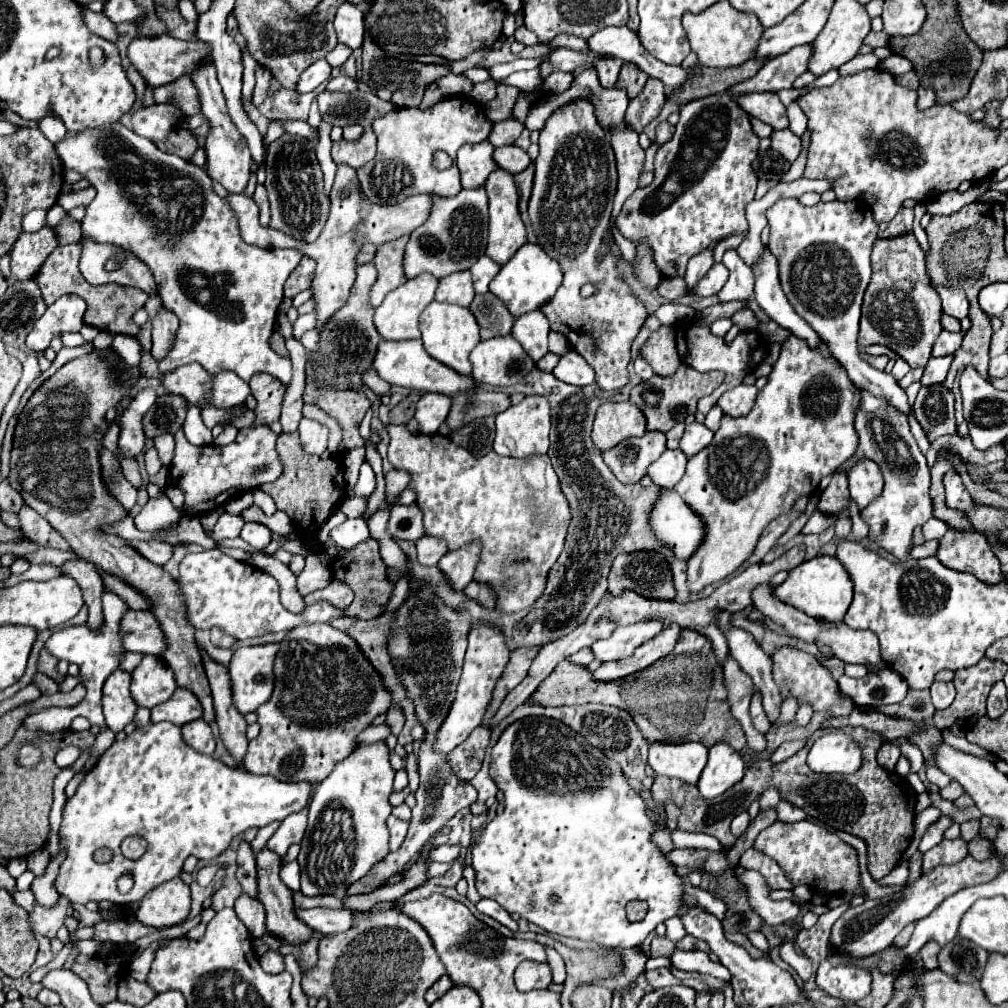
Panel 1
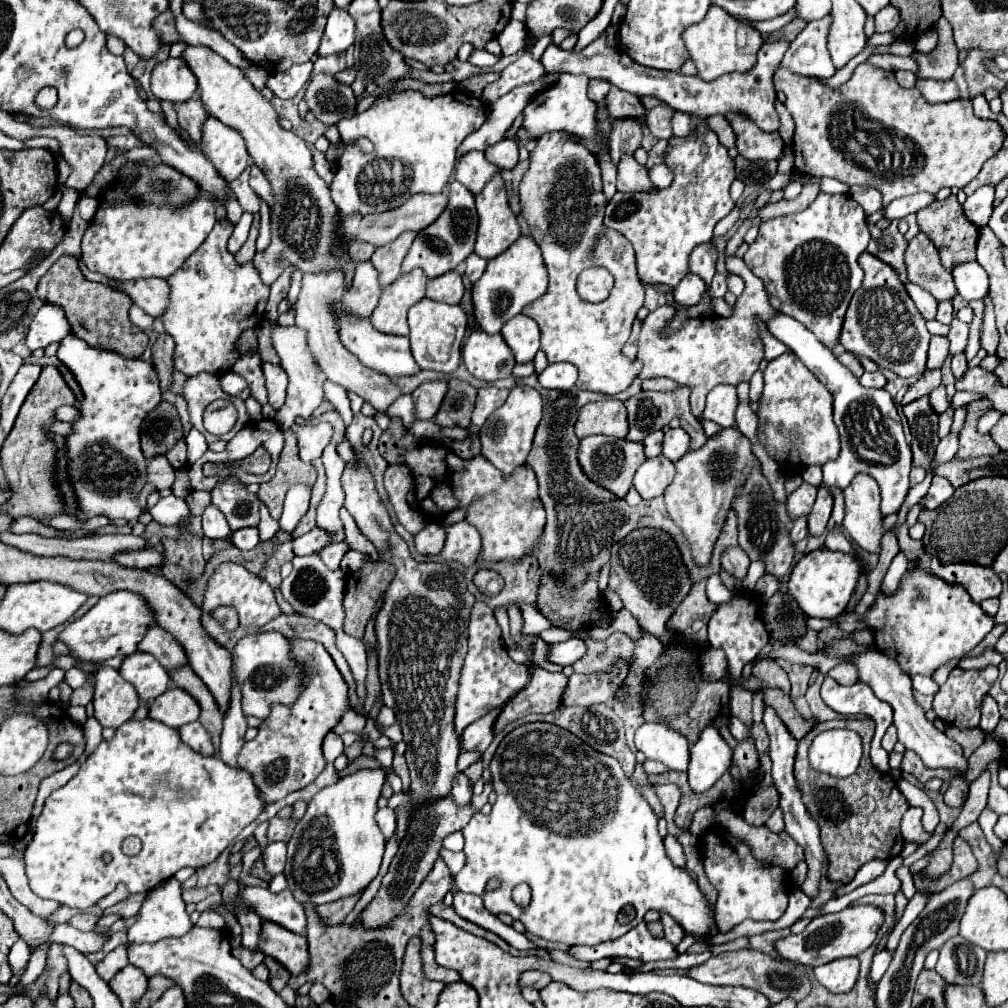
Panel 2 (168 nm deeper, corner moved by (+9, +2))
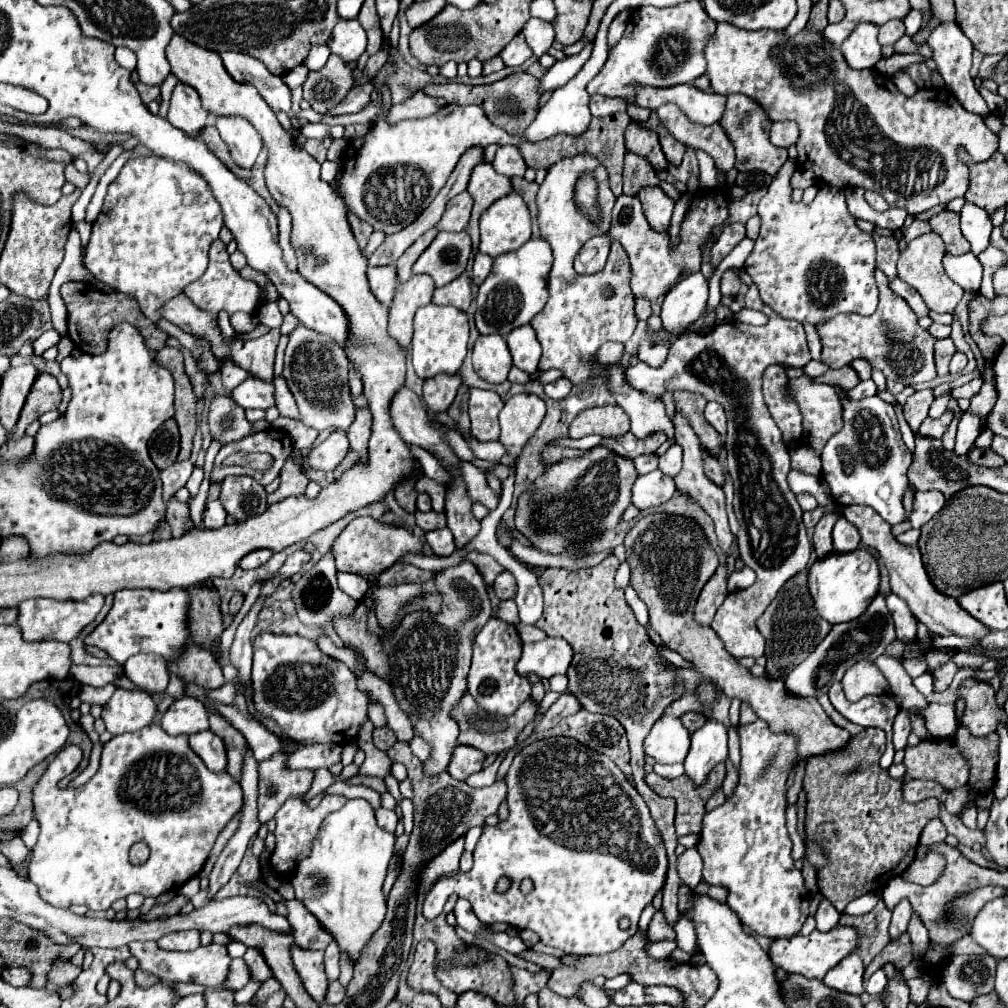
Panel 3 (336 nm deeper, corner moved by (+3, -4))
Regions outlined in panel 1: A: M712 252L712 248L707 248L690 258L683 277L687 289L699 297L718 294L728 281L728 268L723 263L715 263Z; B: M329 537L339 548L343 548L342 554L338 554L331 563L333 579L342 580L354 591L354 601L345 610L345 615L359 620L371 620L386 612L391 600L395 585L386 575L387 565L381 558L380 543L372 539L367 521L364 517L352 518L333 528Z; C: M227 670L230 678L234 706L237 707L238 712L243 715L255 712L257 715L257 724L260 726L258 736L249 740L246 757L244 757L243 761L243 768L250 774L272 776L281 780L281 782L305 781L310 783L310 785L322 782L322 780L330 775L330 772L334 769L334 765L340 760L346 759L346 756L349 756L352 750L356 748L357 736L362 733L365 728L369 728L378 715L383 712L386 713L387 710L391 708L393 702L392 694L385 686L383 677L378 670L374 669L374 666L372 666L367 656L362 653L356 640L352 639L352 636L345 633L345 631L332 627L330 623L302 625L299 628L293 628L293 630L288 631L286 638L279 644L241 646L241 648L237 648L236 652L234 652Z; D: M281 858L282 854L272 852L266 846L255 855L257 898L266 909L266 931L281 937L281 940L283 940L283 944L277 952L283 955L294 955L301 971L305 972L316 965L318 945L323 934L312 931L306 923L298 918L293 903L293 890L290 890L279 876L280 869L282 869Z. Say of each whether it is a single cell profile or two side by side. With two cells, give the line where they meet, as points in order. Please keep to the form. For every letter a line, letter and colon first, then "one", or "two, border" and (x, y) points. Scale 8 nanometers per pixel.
A: two, border (715, 264), (697, 281), (693, 290)
B: two, border (371, 539), (357, 544), (344, 549)
C: two, border (279, 644), (272, 664), (274, 679), (270, 696), (255, 711)
D: two, border (313, 931), (308, 939), (298, 942), (286, 941), (283, 943)

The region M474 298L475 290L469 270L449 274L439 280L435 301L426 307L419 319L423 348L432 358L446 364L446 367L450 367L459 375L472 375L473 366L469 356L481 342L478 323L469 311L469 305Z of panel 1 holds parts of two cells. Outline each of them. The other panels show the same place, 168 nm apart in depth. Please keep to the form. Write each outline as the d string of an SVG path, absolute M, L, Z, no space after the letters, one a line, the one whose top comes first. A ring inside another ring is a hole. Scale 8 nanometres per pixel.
M469 270L441 278L435 292L435 301L463 307L469 307L474 298L475 290Z
M432 301L422 312L419 319L419 330L423 348L435 360L458 372L459 375L472 375L473 366L469 356L481 342L480 331L469 307Z

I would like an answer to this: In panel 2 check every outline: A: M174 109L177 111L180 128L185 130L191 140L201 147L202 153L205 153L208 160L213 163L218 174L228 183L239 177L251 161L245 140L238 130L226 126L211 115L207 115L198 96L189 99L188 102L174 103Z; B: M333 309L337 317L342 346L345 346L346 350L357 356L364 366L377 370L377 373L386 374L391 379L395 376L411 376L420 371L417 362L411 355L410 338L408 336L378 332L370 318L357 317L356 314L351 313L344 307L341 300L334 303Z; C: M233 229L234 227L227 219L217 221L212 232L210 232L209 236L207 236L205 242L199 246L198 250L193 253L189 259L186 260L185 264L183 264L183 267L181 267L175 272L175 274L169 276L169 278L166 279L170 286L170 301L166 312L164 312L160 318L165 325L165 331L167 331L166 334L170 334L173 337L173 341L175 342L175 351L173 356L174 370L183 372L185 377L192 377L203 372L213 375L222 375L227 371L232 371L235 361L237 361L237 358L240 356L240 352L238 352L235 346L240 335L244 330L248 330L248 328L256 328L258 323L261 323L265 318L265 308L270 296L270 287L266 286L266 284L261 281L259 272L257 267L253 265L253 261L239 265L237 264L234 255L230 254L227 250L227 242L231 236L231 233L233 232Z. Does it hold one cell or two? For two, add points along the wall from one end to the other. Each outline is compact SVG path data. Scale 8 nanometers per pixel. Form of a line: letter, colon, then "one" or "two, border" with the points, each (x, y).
A: two, border (208, 115), (201, 126), (199, 145)
B: one
C: one

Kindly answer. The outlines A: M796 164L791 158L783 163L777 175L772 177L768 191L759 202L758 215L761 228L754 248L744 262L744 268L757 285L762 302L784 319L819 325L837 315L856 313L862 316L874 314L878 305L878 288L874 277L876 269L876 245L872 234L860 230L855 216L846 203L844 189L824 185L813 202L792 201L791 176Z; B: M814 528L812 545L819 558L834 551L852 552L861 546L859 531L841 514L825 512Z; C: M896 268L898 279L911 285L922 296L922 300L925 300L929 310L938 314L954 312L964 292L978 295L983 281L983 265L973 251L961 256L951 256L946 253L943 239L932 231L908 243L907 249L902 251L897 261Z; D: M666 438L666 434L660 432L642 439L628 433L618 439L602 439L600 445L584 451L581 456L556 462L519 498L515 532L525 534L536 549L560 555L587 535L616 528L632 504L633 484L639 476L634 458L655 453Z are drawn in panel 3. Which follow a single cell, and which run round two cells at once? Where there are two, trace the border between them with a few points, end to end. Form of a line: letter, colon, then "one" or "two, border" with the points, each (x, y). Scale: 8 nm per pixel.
A: one
B: two, border (839, 515), (831, 531), (832, 547), (834, 550)
C: two, border (945, 252), (942, 258), (944, 271), (964, 291)
D: two, border (601, 445), (605, 445), (632, 460)

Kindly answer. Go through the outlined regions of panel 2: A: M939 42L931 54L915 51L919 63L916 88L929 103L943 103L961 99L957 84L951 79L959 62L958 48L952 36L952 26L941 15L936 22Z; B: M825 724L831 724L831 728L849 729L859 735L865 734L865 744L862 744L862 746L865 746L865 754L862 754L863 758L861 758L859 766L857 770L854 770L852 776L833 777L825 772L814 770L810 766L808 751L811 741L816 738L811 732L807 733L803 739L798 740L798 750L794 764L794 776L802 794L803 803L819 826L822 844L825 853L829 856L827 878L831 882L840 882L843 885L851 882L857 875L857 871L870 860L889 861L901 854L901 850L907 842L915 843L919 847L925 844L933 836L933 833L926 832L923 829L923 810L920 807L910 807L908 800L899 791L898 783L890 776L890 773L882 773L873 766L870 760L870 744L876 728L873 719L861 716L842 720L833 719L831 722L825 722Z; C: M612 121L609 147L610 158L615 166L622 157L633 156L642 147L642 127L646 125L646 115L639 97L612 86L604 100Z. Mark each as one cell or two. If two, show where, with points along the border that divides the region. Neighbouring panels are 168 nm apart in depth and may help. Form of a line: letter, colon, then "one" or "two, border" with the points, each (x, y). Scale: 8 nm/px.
A: two, border (919, 78), (935, 78), (950, 79)
B: two, border (910, 807), (901, 816), (899, 824), (900, 834), (906, 842)
C: two, border (611, 120), (613, 118), (630, 117), (637, 119), (643, 125)

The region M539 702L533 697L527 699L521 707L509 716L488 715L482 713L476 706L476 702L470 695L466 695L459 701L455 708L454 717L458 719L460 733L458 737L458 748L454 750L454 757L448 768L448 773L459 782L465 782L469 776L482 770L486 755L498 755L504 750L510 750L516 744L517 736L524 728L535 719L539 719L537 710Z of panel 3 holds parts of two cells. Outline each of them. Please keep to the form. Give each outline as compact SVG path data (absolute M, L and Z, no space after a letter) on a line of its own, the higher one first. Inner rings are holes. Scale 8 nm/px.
M466 695L459 701L459 705L454 711L454 717L458 719L460 728L458 745L473 746L485 752L486 755L498 755L504 750L510 750L516 744L517 736L523 732L527 724L539 719L537 715L539 705L538 701L530 697L521 704L521 707L514 714L509 716L488 715L478 709L476 702L470 695Z
M461 744L454 750L454 757L448 773L459 782L465 782L469 776L482 770L486 754L473 746Z

